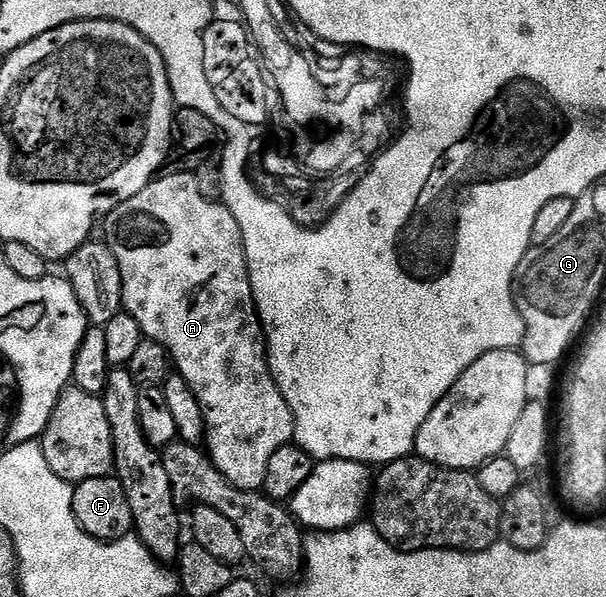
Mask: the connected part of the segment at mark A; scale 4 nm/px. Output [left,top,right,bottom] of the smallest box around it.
[102,173,296,491]

